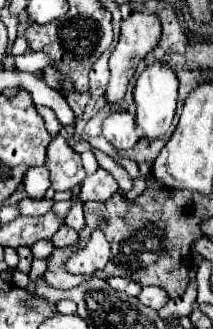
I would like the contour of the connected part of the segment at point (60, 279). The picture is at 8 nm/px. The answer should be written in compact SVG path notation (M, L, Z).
M54 248L52 254L46 258L48 268L44 272L44 280L52 288L72 288L78 282L72 282L70 274L64 274L64 248Z

